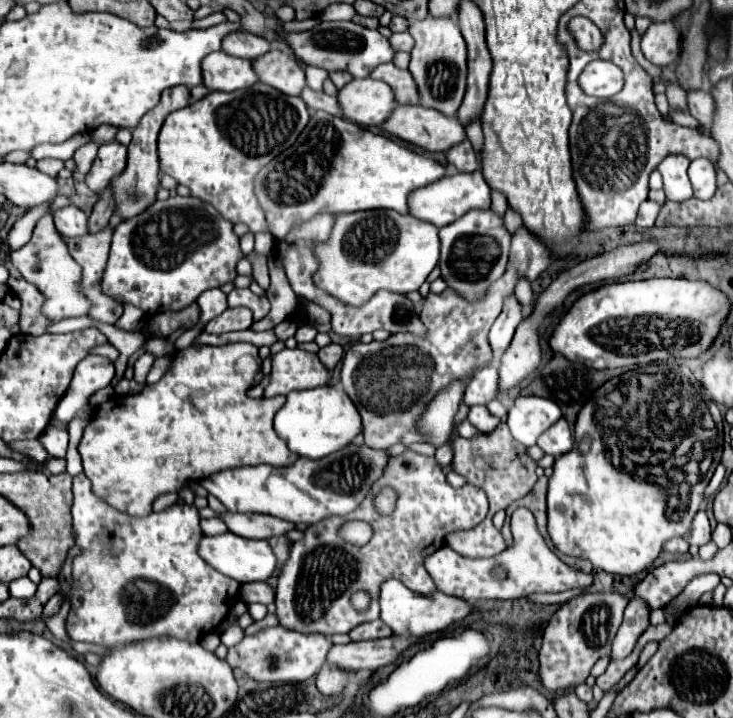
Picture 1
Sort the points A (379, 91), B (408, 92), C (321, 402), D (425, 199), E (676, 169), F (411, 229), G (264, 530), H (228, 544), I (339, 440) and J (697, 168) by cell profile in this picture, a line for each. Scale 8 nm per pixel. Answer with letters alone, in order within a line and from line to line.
A
B
C I
D
E
F
G
H
J

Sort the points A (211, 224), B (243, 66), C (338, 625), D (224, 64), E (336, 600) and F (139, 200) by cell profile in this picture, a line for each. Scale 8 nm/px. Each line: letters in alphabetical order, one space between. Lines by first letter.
A
B D
C E
F

